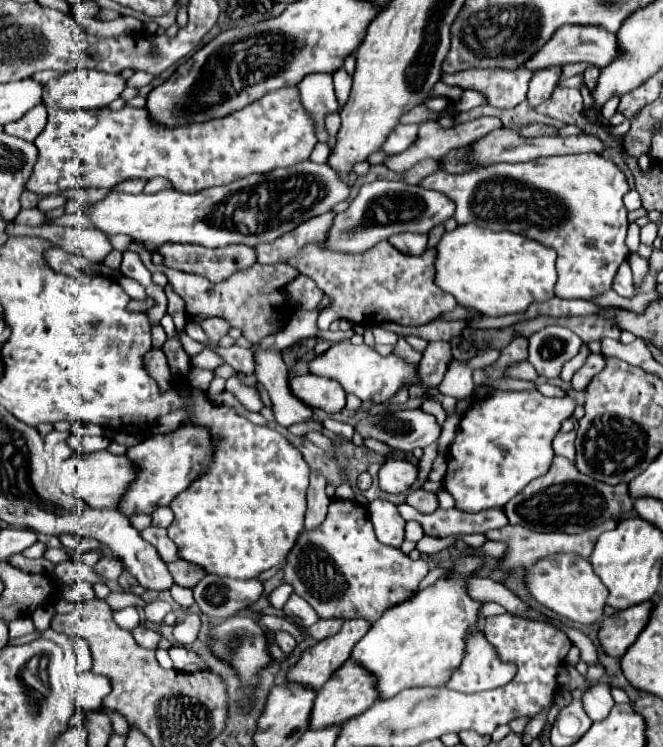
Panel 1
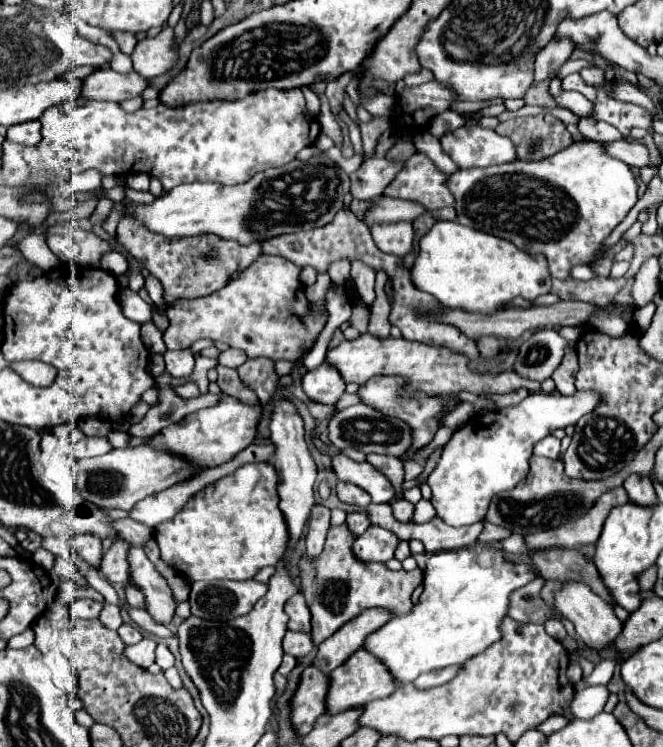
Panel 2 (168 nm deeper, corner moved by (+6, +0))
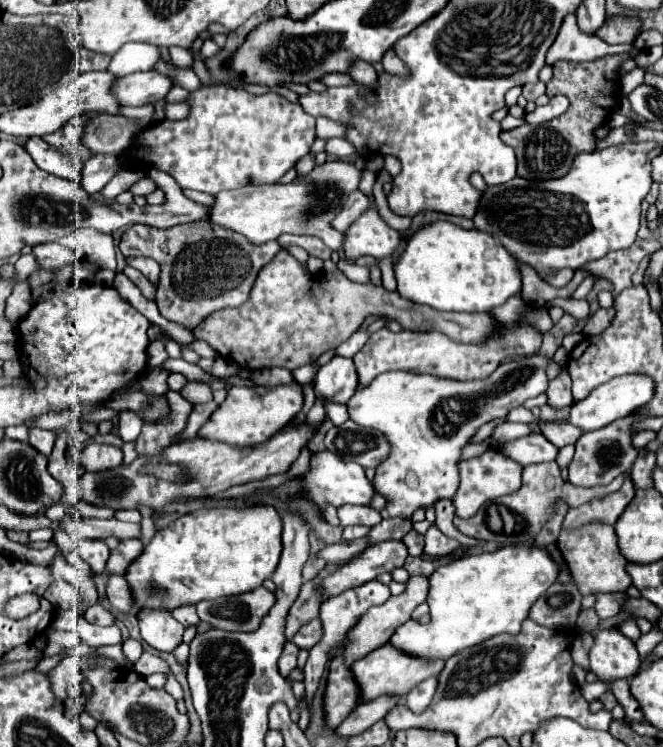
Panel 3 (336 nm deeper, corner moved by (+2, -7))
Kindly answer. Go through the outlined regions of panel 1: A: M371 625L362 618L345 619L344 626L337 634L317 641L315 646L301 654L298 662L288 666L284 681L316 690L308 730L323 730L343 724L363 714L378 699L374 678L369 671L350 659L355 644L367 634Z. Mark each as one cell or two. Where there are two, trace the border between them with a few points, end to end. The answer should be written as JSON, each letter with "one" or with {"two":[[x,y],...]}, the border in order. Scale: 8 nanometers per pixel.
{"A":{"two":[[349,659],[335,669],[327,681],[316,690]]}}

